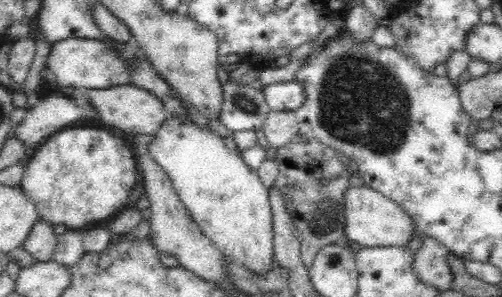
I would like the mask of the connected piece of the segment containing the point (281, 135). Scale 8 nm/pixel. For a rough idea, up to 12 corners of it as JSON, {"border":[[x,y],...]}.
{"border":[[293,111],[270,112],[263,143],[281,147],[299,136]]}

